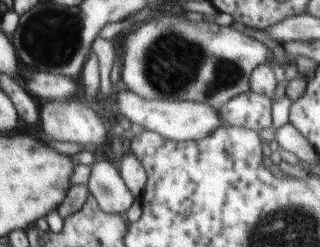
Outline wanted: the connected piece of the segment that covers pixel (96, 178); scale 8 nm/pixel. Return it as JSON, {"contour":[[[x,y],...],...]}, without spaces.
{"contour":[[[100,157],[92,165],[88,191],[94,204],[106,214],[116,213],[124,216],[136,200],[122,178],[121,170],[116,168],[114,162],[105,160],[104,157]]]}

